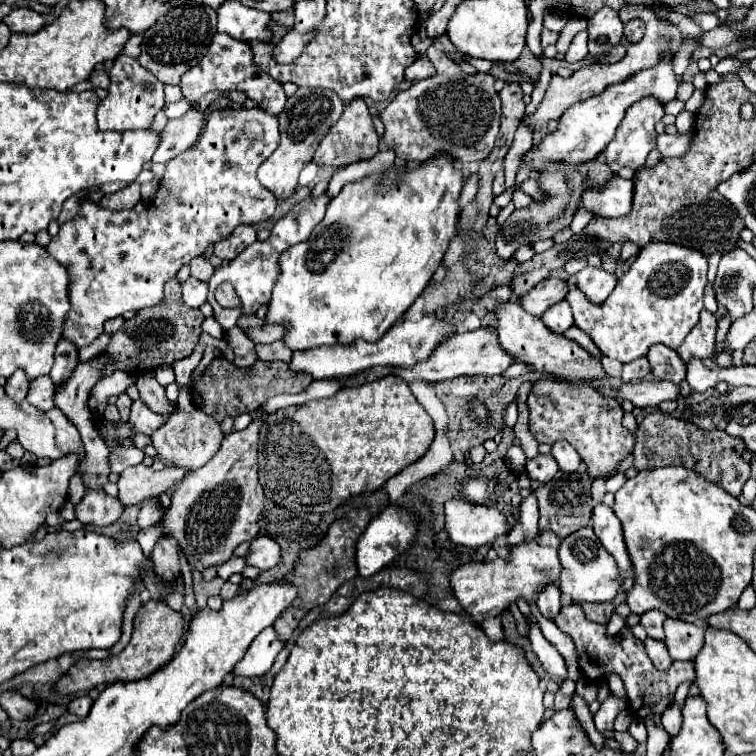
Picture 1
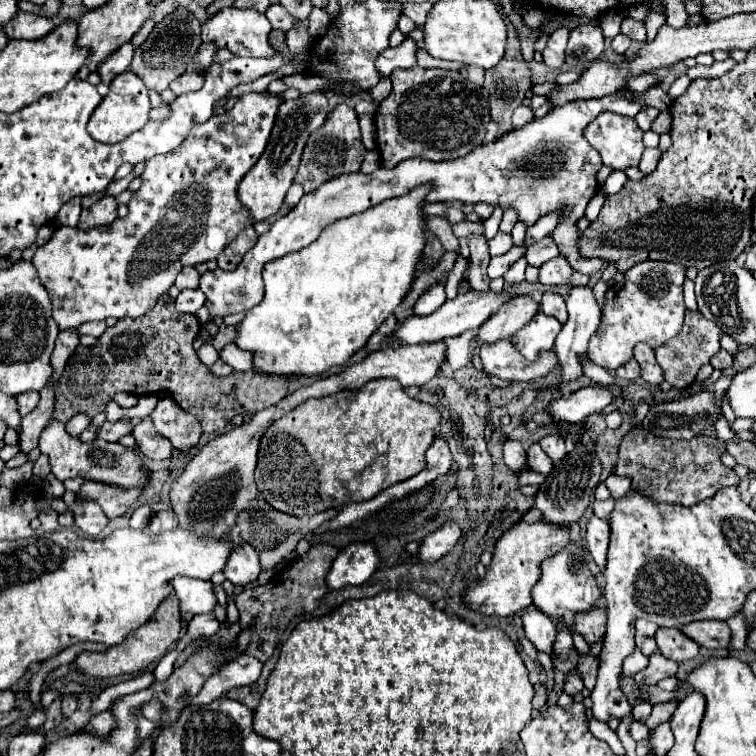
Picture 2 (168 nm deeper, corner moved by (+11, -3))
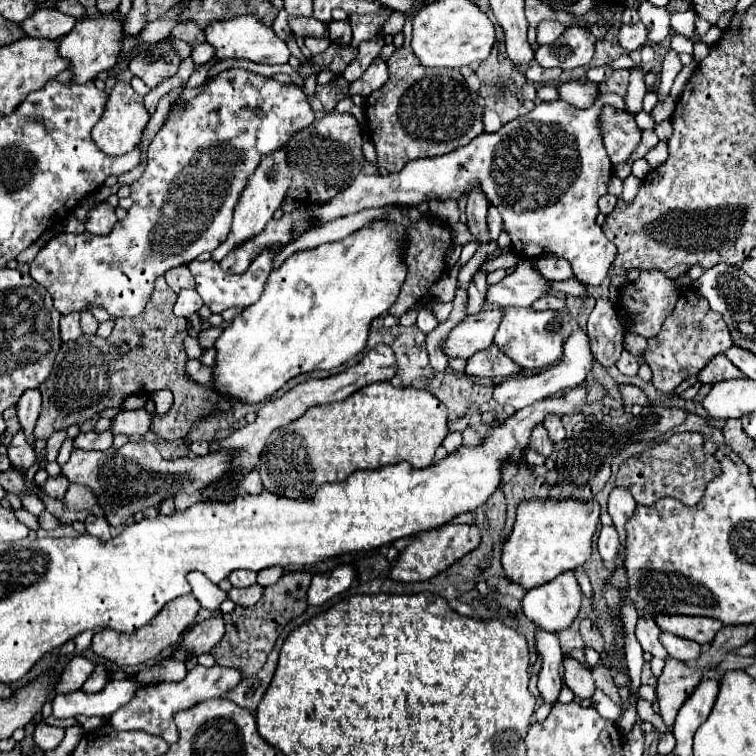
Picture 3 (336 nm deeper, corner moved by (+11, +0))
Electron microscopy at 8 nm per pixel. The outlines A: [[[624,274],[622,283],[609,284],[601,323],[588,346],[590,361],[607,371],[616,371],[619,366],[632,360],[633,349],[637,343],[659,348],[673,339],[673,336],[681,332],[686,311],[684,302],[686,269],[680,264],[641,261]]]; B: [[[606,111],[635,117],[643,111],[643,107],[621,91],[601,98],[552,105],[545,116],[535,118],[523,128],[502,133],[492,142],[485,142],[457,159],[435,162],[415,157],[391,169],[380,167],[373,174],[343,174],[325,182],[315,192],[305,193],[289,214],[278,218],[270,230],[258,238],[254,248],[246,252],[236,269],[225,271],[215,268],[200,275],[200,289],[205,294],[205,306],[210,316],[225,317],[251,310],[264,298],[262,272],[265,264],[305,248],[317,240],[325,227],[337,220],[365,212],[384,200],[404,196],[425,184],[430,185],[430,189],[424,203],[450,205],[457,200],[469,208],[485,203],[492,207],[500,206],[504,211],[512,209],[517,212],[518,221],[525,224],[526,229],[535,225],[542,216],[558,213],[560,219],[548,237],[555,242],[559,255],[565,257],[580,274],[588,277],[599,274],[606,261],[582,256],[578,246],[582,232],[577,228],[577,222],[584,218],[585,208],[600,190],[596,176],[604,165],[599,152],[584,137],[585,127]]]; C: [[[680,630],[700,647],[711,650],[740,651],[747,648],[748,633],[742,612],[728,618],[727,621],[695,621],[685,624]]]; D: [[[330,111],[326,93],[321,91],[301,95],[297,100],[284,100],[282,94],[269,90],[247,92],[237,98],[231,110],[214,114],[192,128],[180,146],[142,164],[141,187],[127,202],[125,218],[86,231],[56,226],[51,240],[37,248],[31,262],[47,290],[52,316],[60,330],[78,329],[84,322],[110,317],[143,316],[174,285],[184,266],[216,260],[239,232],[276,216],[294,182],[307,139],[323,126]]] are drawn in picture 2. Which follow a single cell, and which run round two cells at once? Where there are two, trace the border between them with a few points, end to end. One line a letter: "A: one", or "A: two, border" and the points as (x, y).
A: one
B: one
C: two, border (726, 621), (731, 634), (729, 649)
D: two, border (284, 100), (277, 108), (266, 146), (237, 186), (238, 199), (247, 212), (251, 225)

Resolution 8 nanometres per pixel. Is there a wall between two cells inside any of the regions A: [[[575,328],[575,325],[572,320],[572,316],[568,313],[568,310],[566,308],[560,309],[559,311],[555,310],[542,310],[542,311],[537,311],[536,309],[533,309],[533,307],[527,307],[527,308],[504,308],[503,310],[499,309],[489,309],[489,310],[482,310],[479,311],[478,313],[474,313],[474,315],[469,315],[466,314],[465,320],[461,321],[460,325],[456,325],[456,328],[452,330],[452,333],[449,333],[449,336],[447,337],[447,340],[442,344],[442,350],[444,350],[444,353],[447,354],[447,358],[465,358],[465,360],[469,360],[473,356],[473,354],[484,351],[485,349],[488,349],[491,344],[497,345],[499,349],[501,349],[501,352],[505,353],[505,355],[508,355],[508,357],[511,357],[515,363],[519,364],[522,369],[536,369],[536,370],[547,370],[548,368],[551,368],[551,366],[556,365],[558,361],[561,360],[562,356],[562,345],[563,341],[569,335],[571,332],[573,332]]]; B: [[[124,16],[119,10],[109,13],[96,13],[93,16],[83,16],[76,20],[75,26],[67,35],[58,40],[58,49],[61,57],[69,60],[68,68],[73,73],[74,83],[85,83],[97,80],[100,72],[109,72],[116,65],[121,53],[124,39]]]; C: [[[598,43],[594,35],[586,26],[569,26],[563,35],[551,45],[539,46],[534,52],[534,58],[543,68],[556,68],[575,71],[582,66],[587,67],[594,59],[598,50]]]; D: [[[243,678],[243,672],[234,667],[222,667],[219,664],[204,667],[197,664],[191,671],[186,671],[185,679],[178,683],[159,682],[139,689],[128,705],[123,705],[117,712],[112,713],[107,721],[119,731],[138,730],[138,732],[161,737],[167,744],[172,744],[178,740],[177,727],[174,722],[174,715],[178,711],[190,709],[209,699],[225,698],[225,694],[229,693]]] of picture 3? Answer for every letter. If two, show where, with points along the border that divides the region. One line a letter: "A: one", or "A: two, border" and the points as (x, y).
A: two, border (503, 309), (502, 318), (493, 337), (494, 343)
B: one
C: one
D: one

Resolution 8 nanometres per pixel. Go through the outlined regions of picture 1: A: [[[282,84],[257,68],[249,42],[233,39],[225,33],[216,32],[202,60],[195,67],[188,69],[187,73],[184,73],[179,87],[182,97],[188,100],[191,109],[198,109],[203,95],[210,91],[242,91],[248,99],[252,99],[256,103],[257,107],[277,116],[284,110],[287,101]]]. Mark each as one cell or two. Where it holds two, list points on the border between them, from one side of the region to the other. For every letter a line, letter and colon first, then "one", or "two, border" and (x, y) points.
A: one

